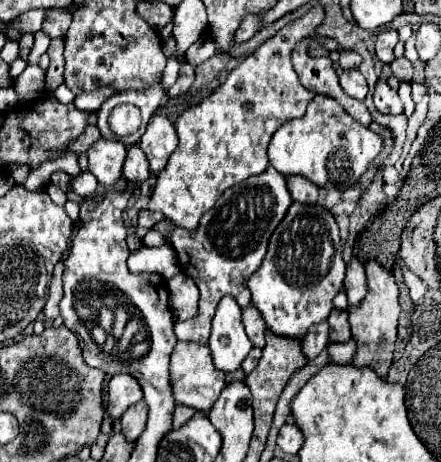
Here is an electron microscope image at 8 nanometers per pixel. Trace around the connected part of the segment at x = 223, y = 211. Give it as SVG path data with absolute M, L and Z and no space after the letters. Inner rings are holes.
M268 167L264 173L248 177L240 185L228 189L216 205L206 211L200 219L198 229L186 231L176 227L170 235L170 243L178 253L180 269L190 275L200 289L200 313L194 319L174 325L174 333L178 341L196 341L200 345L208 345L210 337L210 321L214 317L216 305L224 295L232 295L240 307L250 303L248 279L260 267L268 239L276 225L286 215L292 197L286 187L286 177L280 177L276 169Z

